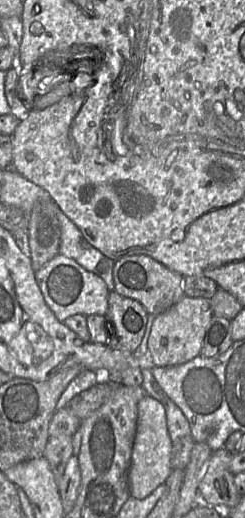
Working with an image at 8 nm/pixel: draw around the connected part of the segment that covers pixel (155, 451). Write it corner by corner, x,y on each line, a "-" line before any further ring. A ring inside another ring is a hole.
145,395
138,403
136,434
128,473
129,491
136,499
145,499
168,479
171,468
172,441
170,439
165,409
156,399

